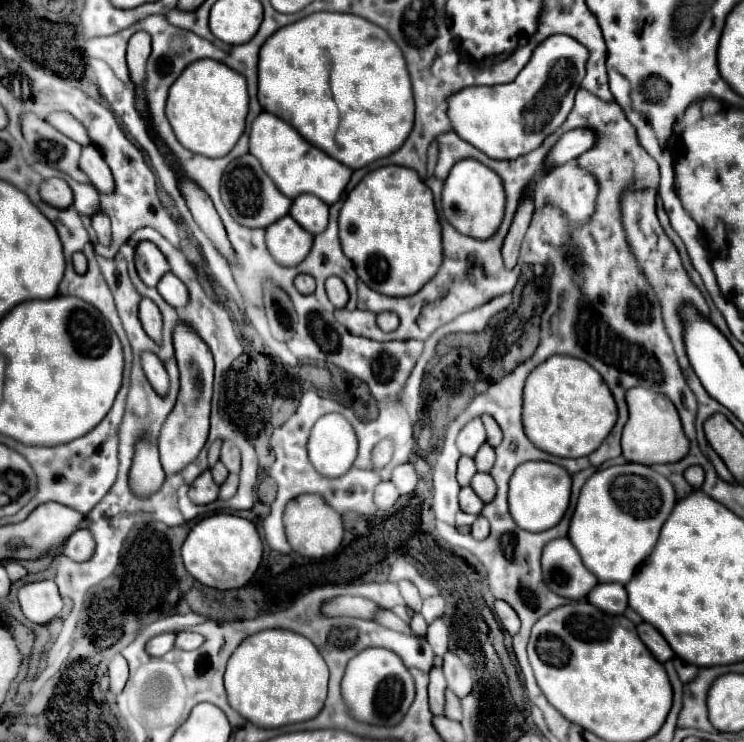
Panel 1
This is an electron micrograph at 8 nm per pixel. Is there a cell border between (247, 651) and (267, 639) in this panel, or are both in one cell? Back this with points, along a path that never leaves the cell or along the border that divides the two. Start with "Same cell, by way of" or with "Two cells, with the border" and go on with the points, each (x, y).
Same cell, by way of (261, 647)

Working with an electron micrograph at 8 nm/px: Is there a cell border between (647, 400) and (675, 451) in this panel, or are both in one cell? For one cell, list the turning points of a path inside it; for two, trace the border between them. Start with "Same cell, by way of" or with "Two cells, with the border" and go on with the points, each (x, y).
Same cell, by way of (659, 426)

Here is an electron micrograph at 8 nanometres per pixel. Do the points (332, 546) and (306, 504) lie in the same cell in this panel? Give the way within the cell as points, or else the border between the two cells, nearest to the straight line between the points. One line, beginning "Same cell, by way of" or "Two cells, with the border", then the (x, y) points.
Same cell, by way of (320, 521)

